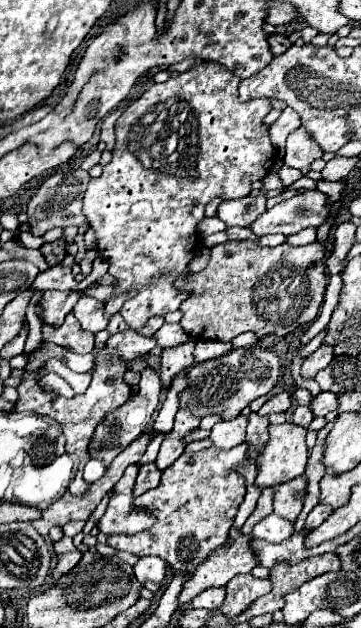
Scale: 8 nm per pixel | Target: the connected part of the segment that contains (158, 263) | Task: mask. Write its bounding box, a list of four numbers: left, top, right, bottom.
[84,62,274,330]

